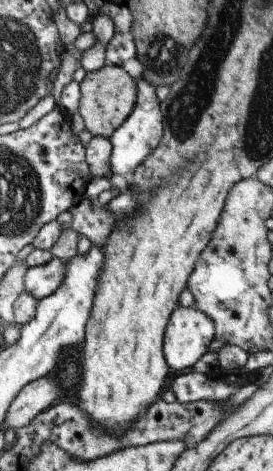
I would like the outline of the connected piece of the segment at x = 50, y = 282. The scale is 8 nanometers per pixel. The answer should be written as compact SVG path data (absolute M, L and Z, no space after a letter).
M52 258L48 264L35 267L28 267L24 274L24 285L22 290L30 296L34 296L36 300L52 294L60 282L64 282L64 270L66 270L68 260L58 260Z

